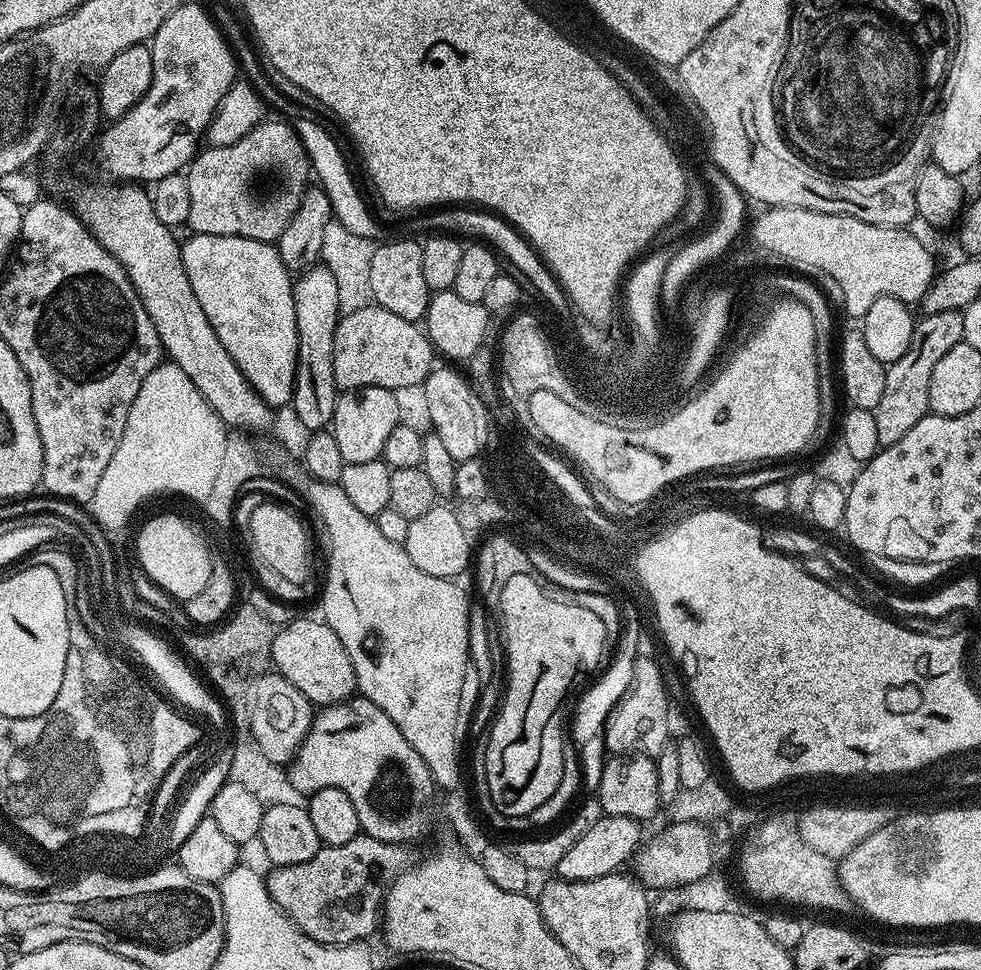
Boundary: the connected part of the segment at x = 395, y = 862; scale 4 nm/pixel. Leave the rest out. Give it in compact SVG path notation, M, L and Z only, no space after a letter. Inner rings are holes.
M359 835L350 838L350 842L342 842L342 846L321 846L318 854L314 854L314 858L310 858L310 862L300 862L298 866L282 866L281 868L273 867L272 873L267 873L266 883L268 885L268 893L273 902L281 908L287 916L296 923L298 930L302 930L302 934L306 934L310 938L314 938L319 944L354 944L357 942L367 941L367 936L377 935L378 929L382 924L382 909L384 907L384 895L388 893L391 886L406 869L410 867L410 859L408 860L407 847L398 844L387 844L373 836Z

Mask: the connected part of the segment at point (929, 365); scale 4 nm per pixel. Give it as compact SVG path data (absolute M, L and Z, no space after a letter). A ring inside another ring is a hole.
M943 312L942 314L921 315L916 320L916 329L910 350L898 358L898 362L887 365L886 386L882 398L874 409L874 422L878 425L878 442L883 446L898 442L909 430L914 430L922 417L929 415L930 374L934 366L946 355L950 346L964 339L964 313Z

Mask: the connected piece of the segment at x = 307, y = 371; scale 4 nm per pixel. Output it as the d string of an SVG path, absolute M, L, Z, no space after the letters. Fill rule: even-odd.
M313 266L295 277L294 318L298 330L296 355L296 389L291 406L311 433L327 429L332 423L338 389L334 378L334 334L342 309L338 298L338 282L323 266Z

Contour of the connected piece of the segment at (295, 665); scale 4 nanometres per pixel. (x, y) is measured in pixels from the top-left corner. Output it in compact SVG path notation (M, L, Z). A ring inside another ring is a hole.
M320 618L292 620L273 635L272 668L286 678L286 682L298 686L316 706L341 704L357 691L354 666L350 654L346 654L346 646L342 646L338 634Z

